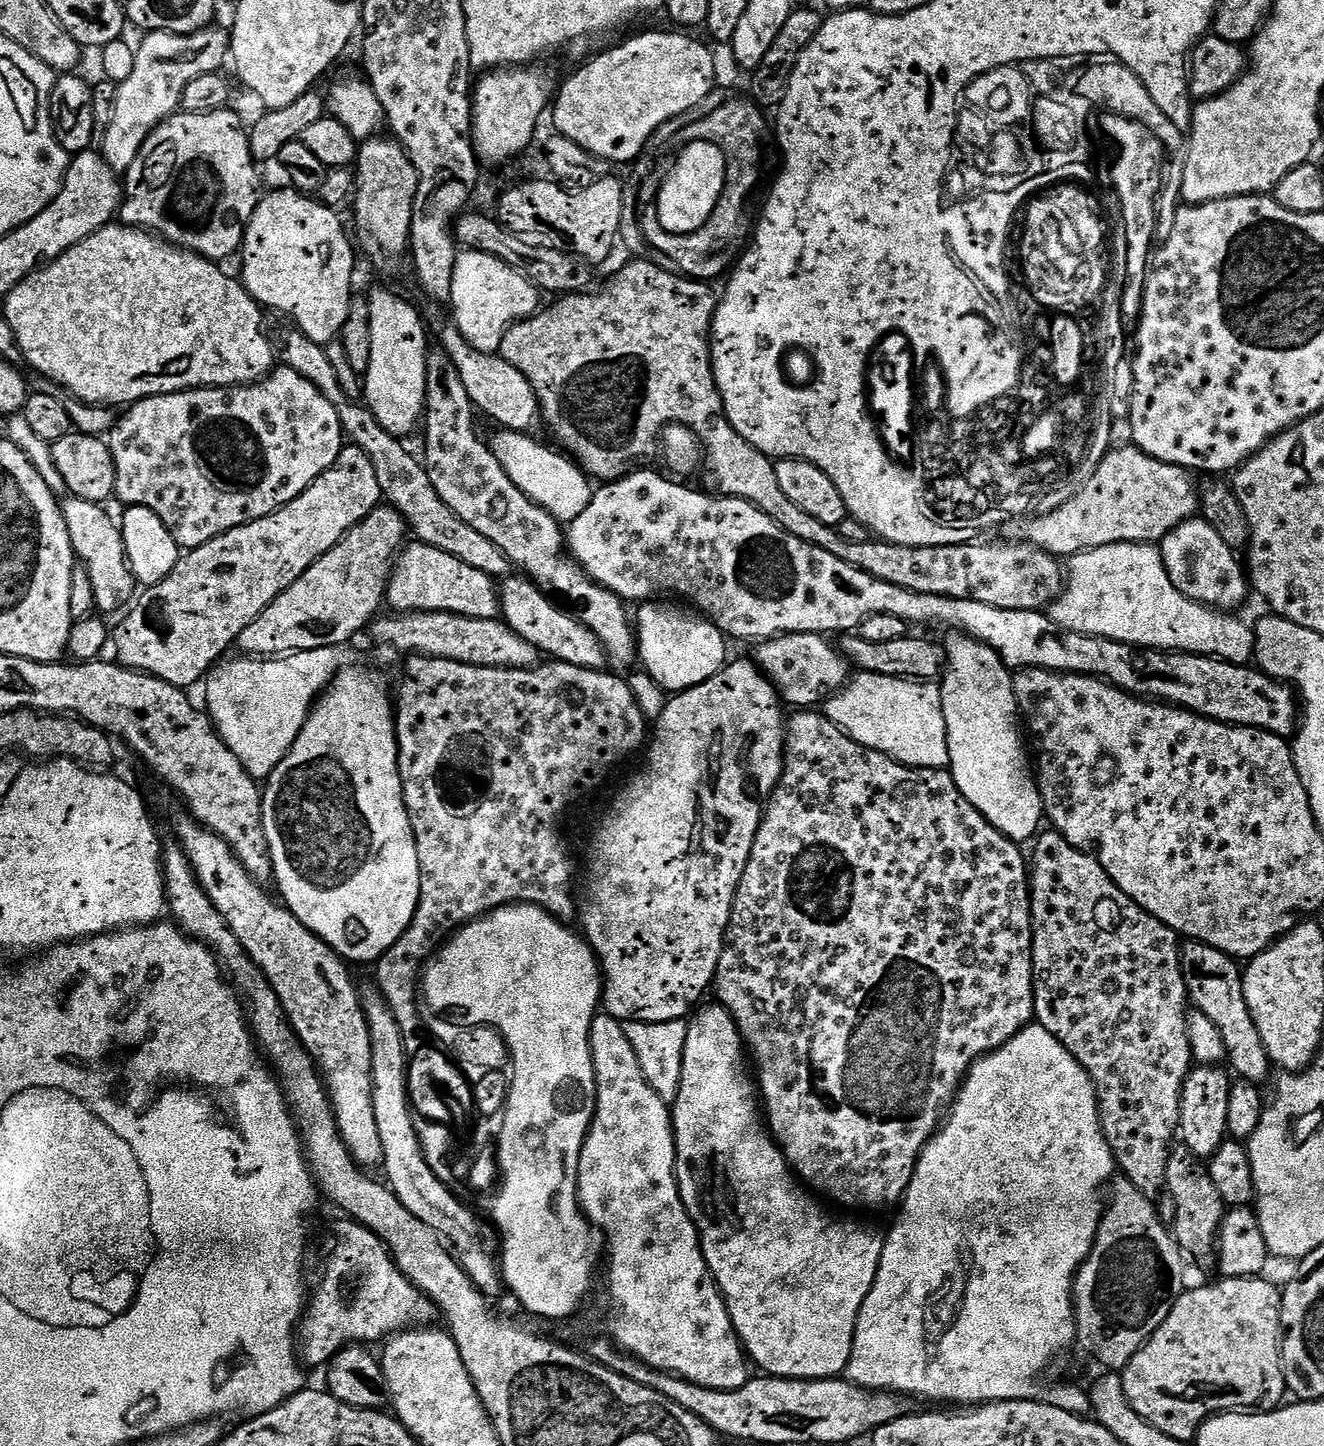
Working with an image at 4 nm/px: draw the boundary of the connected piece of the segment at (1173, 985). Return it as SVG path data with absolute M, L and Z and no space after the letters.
M1047 830L1048 832L1041 831L1035 837L1034 845L1036 849L1033 850L1032 856L1030 852L1030 895L1032 897L1032 989L1034 990L1034 1006L1036 1011L1034 1013L1035 1023L1042 1025L1046 1030L1050 1030L1050 1034L1054 1034L1054 1038L1058 1038L1058 1042L1062 1042L1062 1046L1066 1046L1066 1050L1083 1066L1086 1071L1092 1075L1092 1081L1096 1083L1096 1102L1100 1110L1100 1124L1104 1127L1104 1136L1108 1140L1108 1144L1112 1148L1113 1154L1116 1156L1116 1163L1119 1171L1139 1190L1143 1196L1147 1196L1149 1200L1156 1202L1159 1201L1159 1196L1165 1195L1168 1183L1166 1182L1166 1168L1168 1166L1168 1159L1174 1147L1174 1141L1177 1139L1180 1131L1180 1095L1184 1089L1184 1079L1188 1077L1188 1073L1194 1067L1192 1059L1192 1050L1190 1048L1190 1038L1188 1037L1188 1013L1190 1011L1190 1001L1188 998L1188 991L1186 990L1186 982L1184 975L1180 969L1180 949L1182 947L1181 941L1178 939L1177 933L1173 932L1171 928L1162 923L1158 918L1154 918L1144 908L1138 907L1127 894L1106 874L1106 870L1100 865L1097 857L1080 851L1070 843L1062 833L1055 830Z

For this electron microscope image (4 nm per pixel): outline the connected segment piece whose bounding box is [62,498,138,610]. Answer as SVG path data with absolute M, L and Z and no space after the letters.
M68 498L62 504L66 530L70 530L72 549L76 551L76 559L88 571L89 582L93 586L93 598L97 609L103 610L111 604L124 604L133 599L132 591L138 588L132 571L128 569L128 559L124 553L124 539L120 533L120 525L108 517L108 508L91 504L85 500Z

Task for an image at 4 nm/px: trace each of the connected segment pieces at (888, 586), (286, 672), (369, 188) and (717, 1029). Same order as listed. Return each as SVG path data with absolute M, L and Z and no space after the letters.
M633 470L621 480L604 482L599 485L592 493L592 501L574 518L571 524L566 528L566 548L573 560L579 564L580 569L588 575L596 584L601 584L606 590L610 590L614 595L619 596L625 602L652 602L657 599L659 592L669 592L672 596L681 596L684 600L689 600L693 604L693 609L699 610L707 619L720 627L720 631L725 637L736 640L752 640L759 642L762 640L772 640L775 636L784 636L787 632L814 632L817 634L852 634L859 629L864 620L874 615L893 615L894 618L900 618L908 626L914 624L929 624L932 628L952 628L953 633L973 636L975 640L980 640L983 644L989 644L991 648L1000 655L1002 662L1010 670L1023 670L1026 668L1041 668L1047 672L1073 672L1079 676L1094 676L1098 680L1106 680L1113 684L1115 688L1120 688L1123 692L1128 692L1131 696L1138 696L1153 702L1167 704L1183 708L1187 711L1196 713L1197 716L1206 716L1210 720L1218 720L1221 724L1238 724L1242 728L1260 728L1263 732L1272 732L1275 736L1285 738L1293 735L1294 729L1298 724L1298 696L1287 683L1275 680L1272 676L1267 676L1261 672L1259 667L1245 666L1242 664L1229 664L1227 660L1214 660L1211 656L1193 656L1190 652L1162 652L1155 648L1138 648L1134 644L1123 644L1117 640L1107 640L1097 636L1087 636L1077 632L1065 632L1063 628L1057 628L1052 623L1051 615L1043 611L1031 612L1030 610L1006 610L998 606L986 606L982 602L973 600L959 600L949 596L939 596L938 594L922 594L921 592L911 592L902 586L894 586L890 582L882 582L870 574L866 574L860 568L850 566L842 562L842 558L834 558L834 554L826 554L826 550L818 550L818 546L808 544L802 538L794 538L786 530L782 530L772 521L762 510L758 510L749 500L739 500L733 496L717 496L709 494L707 491L699 490L695 492L692 488L687 488L687 483L677 482L675 479L663 480L656 472L640 472Z
M343 647L319 648L309 652L294 652L279 658L239 658L229 664L221 663L207 677L208 705L206 711L216 726L217 732L238 759L269 760L275 762L288 753L290 746L298 738L308 715L312 713L317 700L328 690L328 685L336 678L336 673L345 667Z
M373 138L359 145L354 165L356 232L364 252L376 264L392 264L410 248L412 211L420 175L395 139Z
M711 1003L697 1007L688 1020L680 1089L676 1095L675 1104L670 1108L672 1131L676 1133L676 1185L680 1187L682 1202L690 1218L696 1224L700 1235L700 1249L706 1258L712 1277L716 1279L716 1284L724 1295L732 1324L736 1327L736 1335L739 1336L741 1345L750 1357L751 1363L755 1367L757 1364L761 1373L781 1376L787 1380L830 1380L839 1377L847 1369L854 1342L856 1319L862 1310L862 1302L866 1294L870 1294L874 1286L874 1278L878 1274L880 1265L880 1255L884 1249L885 1233L871 1228L868 1224L859 1224L856 1220L847 1220L844 1216L835 1216L834 1213L827 1212L819 1204L821 1201L807 1187L802 1186L801 1181L794 1175L792 1167L788 1165L784 1151L780 1149L762 1119L762 1108L758 1103L758 1088L750 1075L749 1065L746 1063L746 1049L744 1040L740 1037L740 1027L736 1025L732 1015L721 1004Z

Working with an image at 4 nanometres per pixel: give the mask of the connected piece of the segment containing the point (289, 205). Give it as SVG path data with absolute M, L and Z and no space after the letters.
M295 190L272 192L263 197L260 205L248 223L244 232L242 257L244 256L244 276L242 283L247 292L256 299L256 303L265 309L273 308L276 312L285 312L292 316L295 327L310 342L329 345L339 337L350 310L354 295L352 289L352 271L356 268L356 256L352 253L352 244L340 225L337 214L331 207L308 194Z

